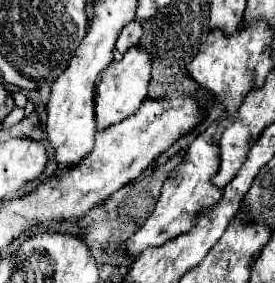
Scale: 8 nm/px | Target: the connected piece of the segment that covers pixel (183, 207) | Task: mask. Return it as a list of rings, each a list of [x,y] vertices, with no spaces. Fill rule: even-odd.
[[[195,138],[193,144],[187,150],[187,162],[175,168],[177,180],[175,182],[165,182],[161,196],[155,204],[155,210],[151,216],[145,220],[145,224],[127,240],[125,244],[125,256],[127,258],[137,258],[145,248],[149,246],[161,246],[167,240],[173,240],[179,234],[185,234],[187,228],[193,228],[197,218],[217,204],[221,196],[221,188],[215,188],[211,184],[211,176],[219,170],[219,148],[217,144],[211,144],[211,138]]]

